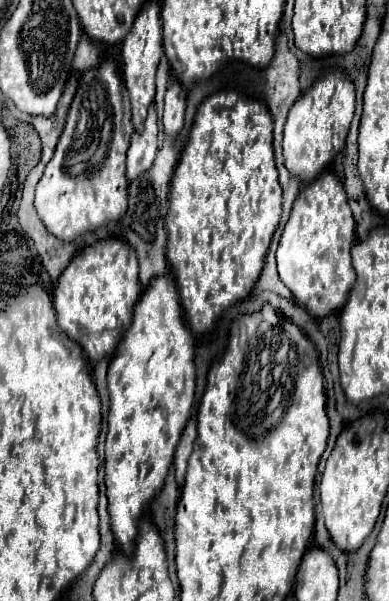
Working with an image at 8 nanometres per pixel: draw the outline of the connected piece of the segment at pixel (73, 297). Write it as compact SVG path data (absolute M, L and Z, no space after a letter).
M101 239L79 251L59 277L53 291L57 323L67 337L79 343L83 353L97 363L115 351L119 339L123 339L123 331L131 325L131 313L139 293L141 283L135 249L121 239Z

